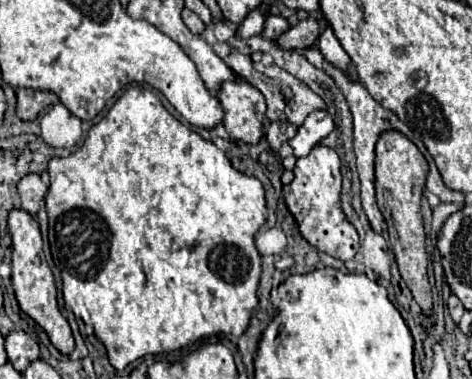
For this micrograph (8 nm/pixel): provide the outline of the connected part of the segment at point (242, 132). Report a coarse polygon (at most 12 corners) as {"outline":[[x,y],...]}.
{"outline":[[245,79],[223,83],[223,125],[235,143],[263,137],[265,99]]}

